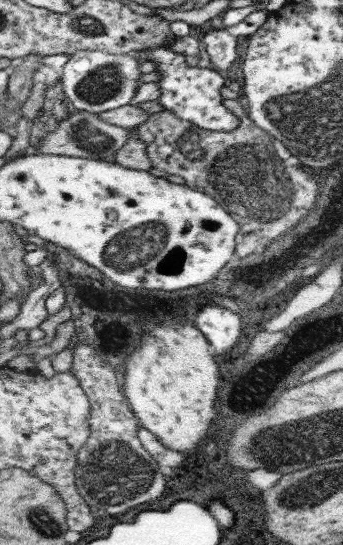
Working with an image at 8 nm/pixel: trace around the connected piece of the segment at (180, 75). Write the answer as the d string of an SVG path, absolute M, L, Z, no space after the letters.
M171 43L156 46L154 49L148 48L144 53L148 62L158 64L157 69L162 74L162 79L159 81L161 96L158 101L164 110L174 111L180 119L191 121L206 130L228 133L240 127L240 118L236 117L223 103L224 99L220 91L228 81L224 79L224 75L220 75L218 71L211 68L190 67L186 63L186 56L176 53Z

